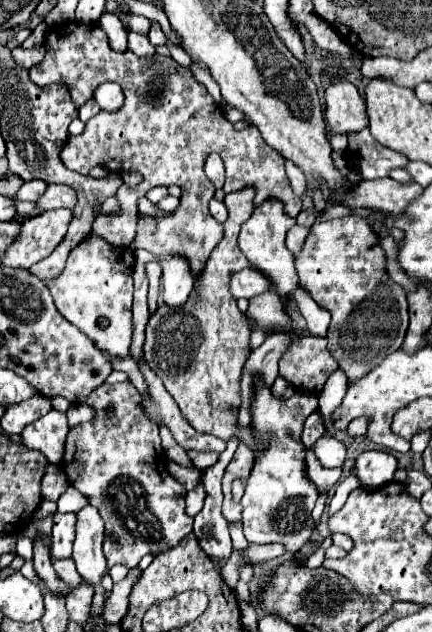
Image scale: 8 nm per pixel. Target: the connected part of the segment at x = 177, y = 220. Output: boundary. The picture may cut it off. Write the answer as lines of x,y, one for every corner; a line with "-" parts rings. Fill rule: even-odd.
63,23
51,27
43,47
45,59
29,69
29,79
37,87
63,83
69,89
75,107
87,103
103,81
119,83
125,93
123,109
117,113
99,113
89,119
85,131
81,135
71,135
59,153
63,165
81,175
87,175
91,167
101,165
109,171
139,171
145,177
139,186
117,191
119,211
113,215
100,214
95,219
92,232
97,237
117,247
144,249
159,257
185,257
193,279
199,281
205,261
221,241
221,225
217,225
209,215
207,207
213,197
213,185
203,173
203,161
211,153
219,153
225,163
226,179
222,187
225,194
253,185
257,189
255,205
269,197
277,197
285,203
285,211
291,217
299,215
303,205
289,187
285,159
261,139
255,127
235,131
225,119
223,109
217,107
207,89
195,81
191,67
181,67
175,59
165,55
147,59
129,49
117,53
111,49
99,25
85,23
-
157,185
179,185
183,189
181,205
173,215
145,215
137,224
139,199

